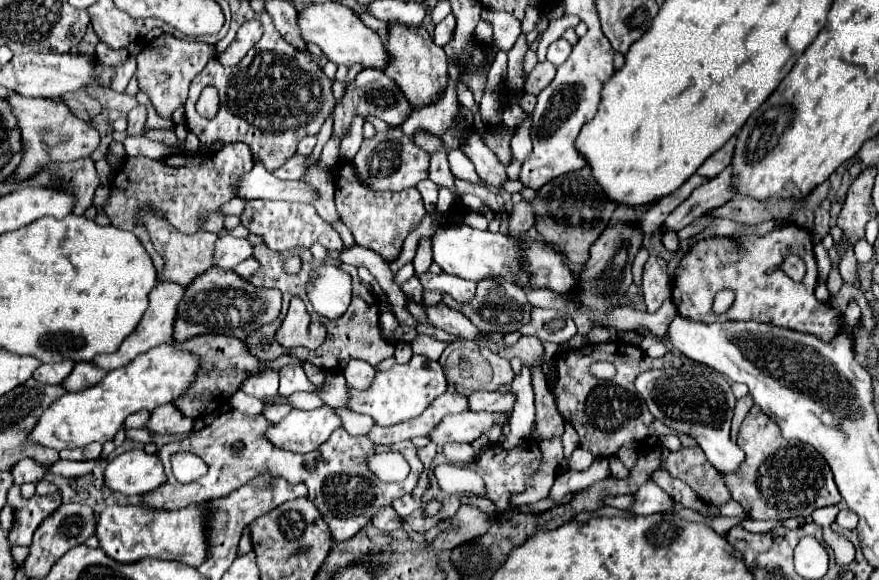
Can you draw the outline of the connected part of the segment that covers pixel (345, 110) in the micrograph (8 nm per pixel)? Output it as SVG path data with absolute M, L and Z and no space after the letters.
M365 69L361 73L357 73L355 81L351 81L345 87L345 93L341 97L341 101L335 107L335 123L333 123L333 133L343 139L349 133L351 121L355 117L355 111L367 119L367 117L379 117L383 121L387 121L389 125L401 125L407 115L411 113L411 107L407 103L407 99L403 97L403 93L399 91L399 87L379 69Z

